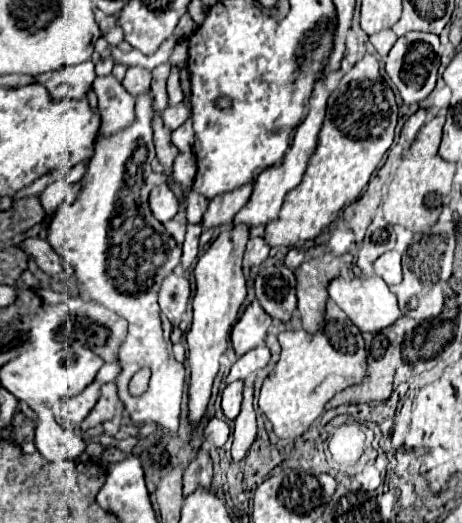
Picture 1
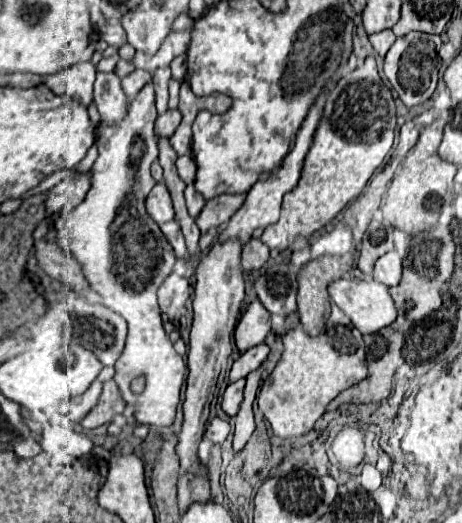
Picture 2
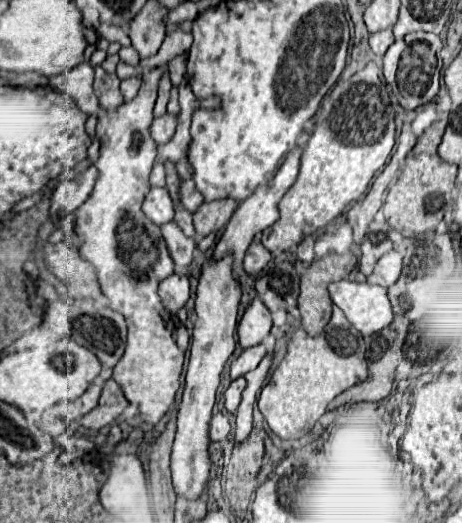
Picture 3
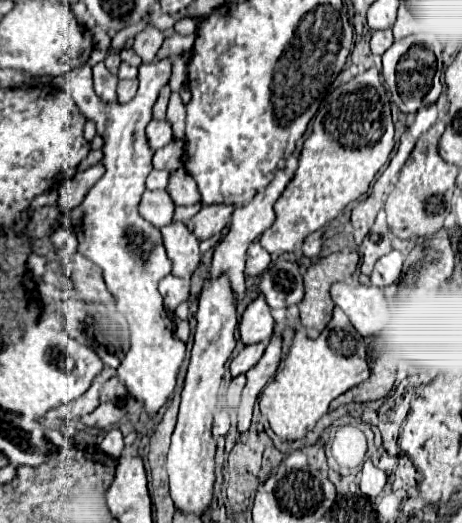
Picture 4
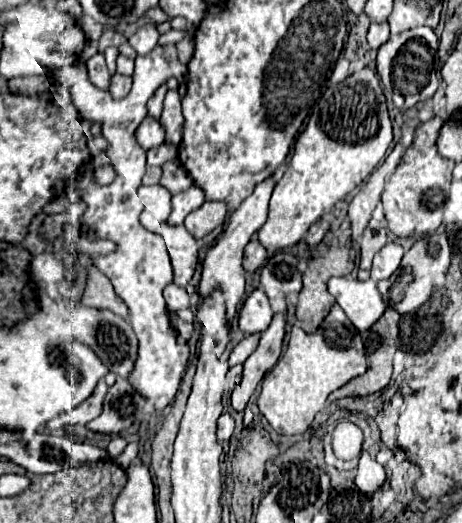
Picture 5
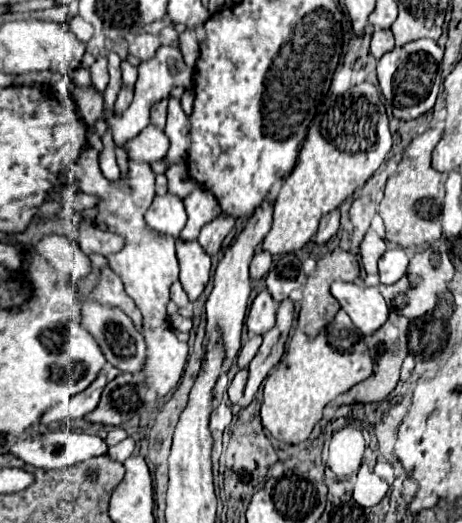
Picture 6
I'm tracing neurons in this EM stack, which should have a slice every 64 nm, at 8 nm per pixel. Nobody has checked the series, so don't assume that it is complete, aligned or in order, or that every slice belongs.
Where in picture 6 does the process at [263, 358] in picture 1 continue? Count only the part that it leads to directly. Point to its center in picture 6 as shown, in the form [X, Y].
[247, 353]

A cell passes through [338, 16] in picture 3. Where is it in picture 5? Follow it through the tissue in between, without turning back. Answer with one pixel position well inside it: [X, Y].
[260, 61]

